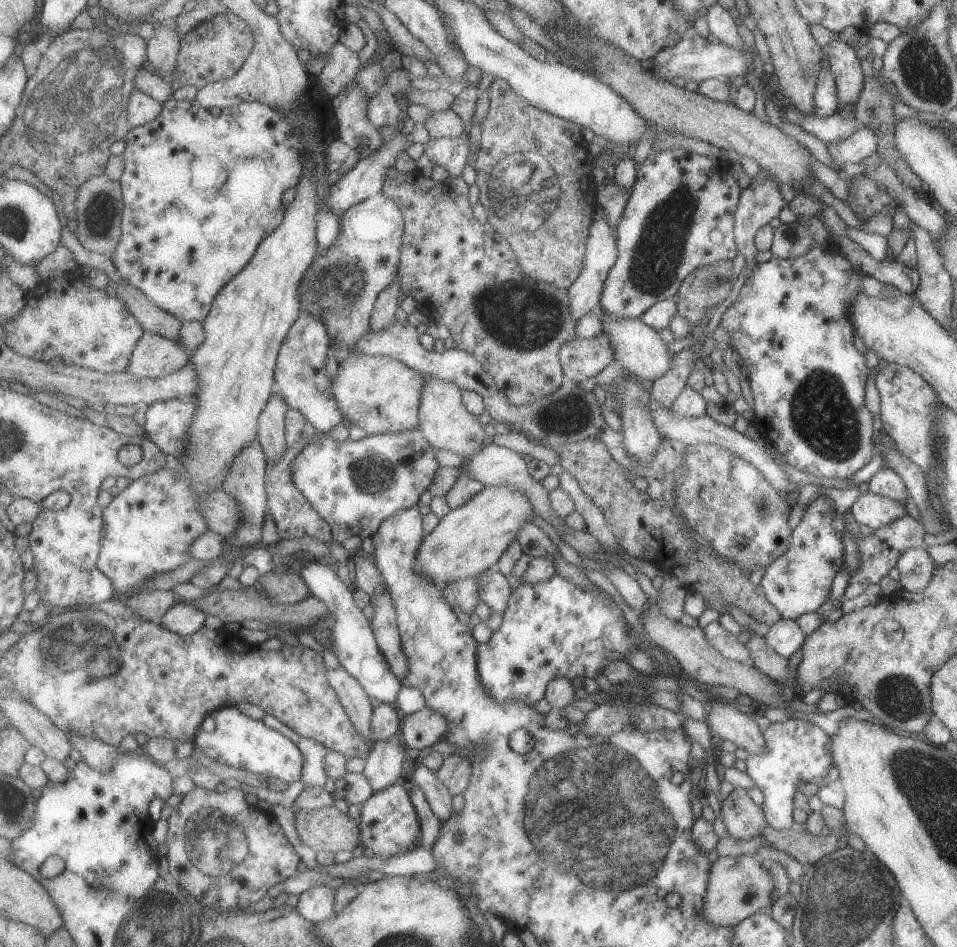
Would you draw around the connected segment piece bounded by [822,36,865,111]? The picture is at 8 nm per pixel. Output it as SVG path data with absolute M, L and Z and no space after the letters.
M841 36L838 40L822 47L822 50L823 48L826 48L828 53L825 63L831 68L835 77L838 110L855 106L865 84L864 70L861 60L856 56L856 50L842 41Z

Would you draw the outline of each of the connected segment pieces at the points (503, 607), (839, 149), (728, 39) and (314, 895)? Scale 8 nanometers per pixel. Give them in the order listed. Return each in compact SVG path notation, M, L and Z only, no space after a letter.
M491 569L478 577L483 584L483 601L495 612L505 614L511 606L513 596L513 580L498 569Z
M862 125L848 139L828 143L827 147L834 165L843 168L848 163L859 164L872 157L877 152L877 139L870 128Z
M719 3L714 4L706 14L710 33L720 41L721 44L733 48L745 49L747 45L738 34L737 25L733 14L725 10Z
M317 885L301 895L298 908L308 920L320 924L337 914L336 904L337 890L327 885Z

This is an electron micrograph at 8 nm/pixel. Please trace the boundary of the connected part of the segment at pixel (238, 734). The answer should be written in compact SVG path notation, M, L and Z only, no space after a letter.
M238 705L222 708L213 717L217 722L217 729L214 732L201 730L196 741L197 748L206 756L234 769L257 775L262 781L276 778L289 785L303 781L306 756L292 738L268 726L264 719L259 720L247 716Z

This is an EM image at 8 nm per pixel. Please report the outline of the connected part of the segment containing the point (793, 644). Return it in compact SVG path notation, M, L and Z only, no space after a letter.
M781 619L772 624L770 631L763 637L763 642L777 654L790 659L792 655L804 647L807 636L791 619Z

